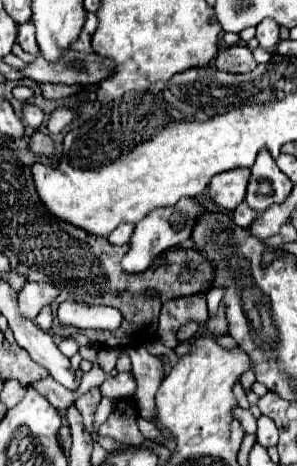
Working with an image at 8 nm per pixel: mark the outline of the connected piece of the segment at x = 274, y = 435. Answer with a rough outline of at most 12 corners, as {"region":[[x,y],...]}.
{"region":[[267,416],[257,420],[257,442],[275,446],[279,430]]}

